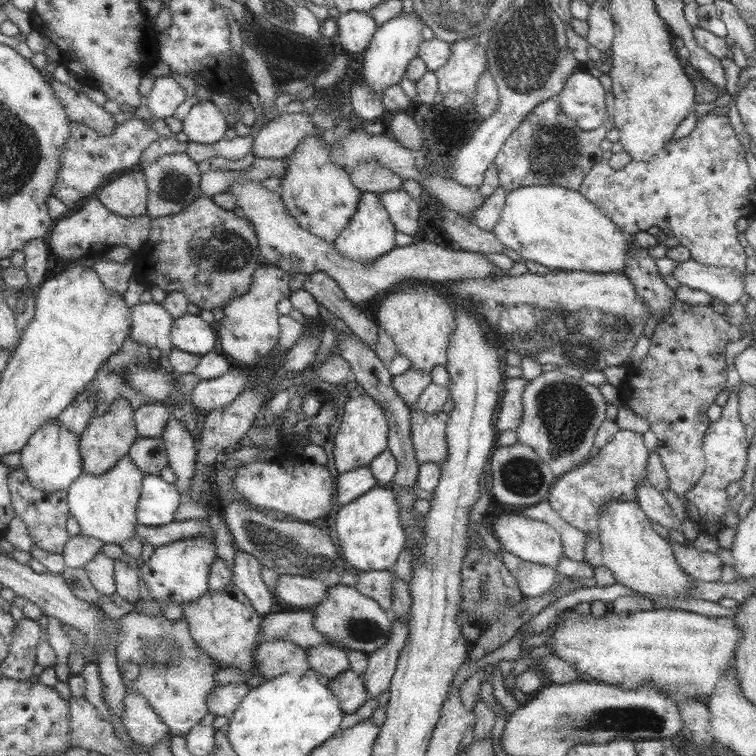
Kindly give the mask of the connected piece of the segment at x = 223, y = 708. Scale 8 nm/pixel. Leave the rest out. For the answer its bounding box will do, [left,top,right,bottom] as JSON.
[207,683,251,716]

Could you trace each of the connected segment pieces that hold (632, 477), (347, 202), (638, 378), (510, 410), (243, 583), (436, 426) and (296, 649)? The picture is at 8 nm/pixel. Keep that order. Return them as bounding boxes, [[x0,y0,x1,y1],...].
[[545,430,647,533],[278,137,359,244],[626,299,741,504],[495,377,526,431],[231,550,273,616],[409,409,449,468],[255,640,310,680]]

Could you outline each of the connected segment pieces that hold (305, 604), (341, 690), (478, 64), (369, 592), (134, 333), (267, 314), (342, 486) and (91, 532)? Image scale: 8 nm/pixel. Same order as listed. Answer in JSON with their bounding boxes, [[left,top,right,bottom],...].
[[272,574,327,609],[328,669,368,714],[433,37,486,100],[354,569,393,621],[127,300,174,370],[215,263,289,365],[335,465,377,506],[67,455,143,545]]

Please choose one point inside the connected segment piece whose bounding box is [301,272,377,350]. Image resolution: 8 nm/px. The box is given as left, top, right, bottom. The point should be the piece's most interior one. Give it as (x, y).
(326, 292)

